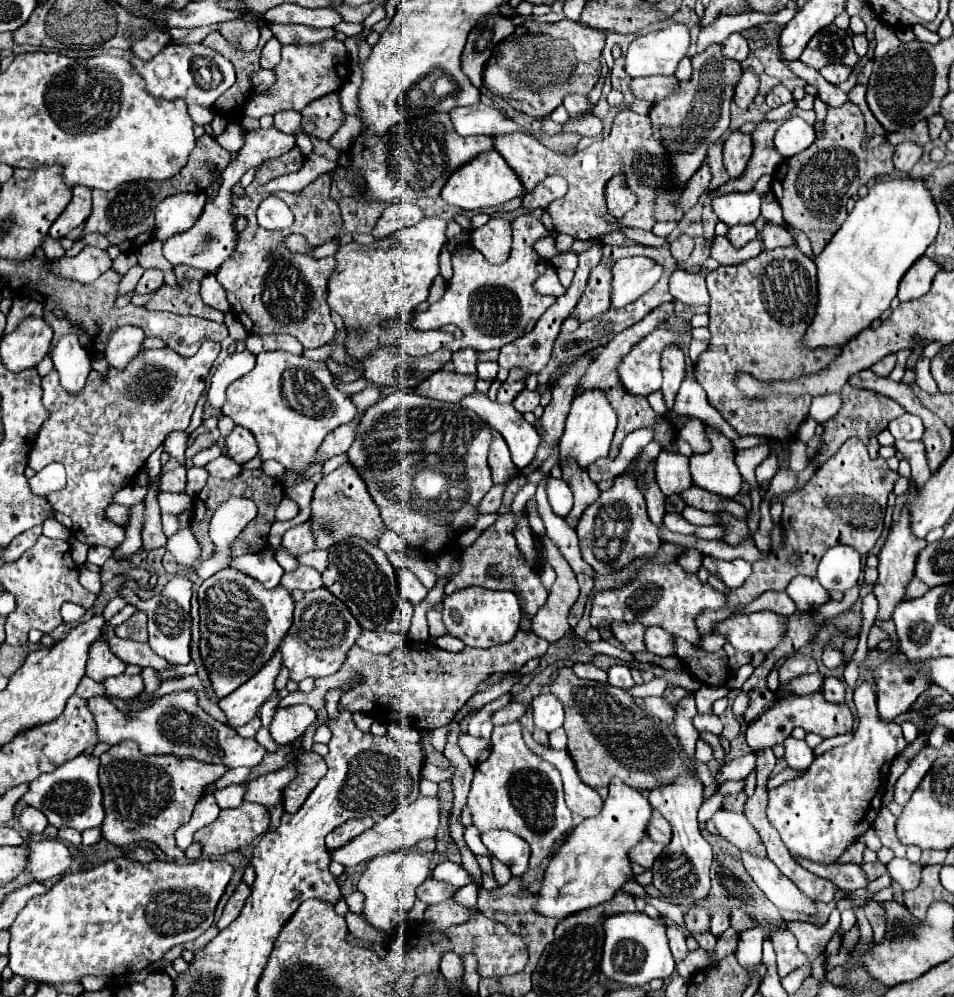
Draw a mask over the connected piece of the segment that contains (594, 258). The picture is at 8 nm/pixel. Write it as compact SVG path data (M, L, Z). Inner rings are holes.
M592 241L592 247L590 249L584 249L584 251L578 253L578 269L576 269L574 281L568 287L568 291L562 297L558 297L558 301L552 307L546 309L546 313L540 317L540 321L536 323L536 327L528 335L524 335L524 337L520 337L520 339L516 339L516 341L512 341L512 343L508 343L508 345L504 345L500 349L500 357L498 357L500 367L504 367L506 371L512 371L512 369L528 369L528 373L538 373L538 371L542 371L546 367L546 363L550 359L550 353L552 353L552 345L554 345L554 341L556 341L556 337L560 333L560 325L564 323L564 319L570 317L572 309L578 305L578 299L580 299L580 295L586 289L586 281L588 281L590 271L602 259L602 247L604 247L602 241Z

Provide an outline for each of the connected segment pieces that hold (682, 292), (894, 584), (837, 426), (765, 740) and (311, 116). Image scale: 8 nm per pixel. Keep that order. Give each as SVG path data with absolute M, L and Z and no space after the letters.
M706 259L702 269L694 275L686 273L682 269L676 269L668 279L672 297L686 305L708 305L710 296L706 291L706 271L713 271L718 265L720 263L716 263L714 259Z
M908 505L904 507L904 511L902 511L902 517L900 517L900 521L898 521L898 525L892 529L892 533L890 533L890 537L886 539L886 545L882 547L882 551L880 551L880 565L878 565L878 571L880 571L880 575L878 575L878 581L876 581L876 585L874 585L874 595L876 595L876 599L878 599L878 617L876 617L876 621L880 623L880 621L890 621L890 617L892 617L892 611L894 611L894 607L904 599L904 593L906 593L906 587L908 587L908 583L912 581L912 577L914 577L914 569L916 569L916 557L918 557L918 553L926 547L926 541L924 539L916 539L916 537L912 537L912 533L910 533L910 515L908 515Z
M848 383L842 387L840 395L842 395L842 407L840 407L840 411L838 411L832 419L828 419L826 423L822 423L822 425L824 425L822 445L820 445L818 453L812 457L812 461L814 461L816 467L820 467L832 453L836 453L836 451L840 449L840 445L842 445L846 439L850 439L850 437L860 439L860 441L868 447L870 457L876 459L876 457L878 457L878 449L880 449L880 443L878 443L878 439L876 439L878 433L884 431L892 419L904 415L904 409L902 409L898 403L894 403L892 399L882 397L882 395L878 395L878 393L870 393L870 391L866 391L866 389L856 389L856 387L848 385Z
M820 691L812 693L812 695L806 695L806 697L788 695L788 697L776 699L776 703L768 711L764 711L762 717L758 717L756 721L752 721L748 725L746 741L754 751L774 747L776 743L782 743L794 731L794 727L802 727L806 733L816 733L816 735L828 739L828 737L836 737L836 735L842 735L842 733L850 733L854 729L854 717L852 717L848 705L828 703L820 695Z
M330 93L322 99L312 101L312 105L300 111L300 115L302 115L302 133L324 141L338 131L338 127L344 123L346 117L340 109L338 93Z

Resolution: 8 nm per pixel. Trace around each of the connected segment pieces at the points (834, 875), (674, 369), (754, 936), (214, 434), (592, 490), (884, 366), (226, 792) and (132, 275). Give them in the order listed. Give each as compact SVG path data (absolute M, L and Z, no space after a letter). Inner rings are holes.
M792 855L792 859L802 865L804 869L808 869L810 873L818 875L818 877L824 877L824 879L832 879L832 883L838 887L838 889L844 889L844 891L856 891L856 889L862 889L868 885L866 877L864 877L864 871L860 865L844 865L844 863L832 863L830 865L820 865L820 863L814 863L814 861L804 861L802 857L796 857Z
M668 345L662 353L662 391L664 391L664 401L668 409L674 405L676 391L684 379L684 353L678 345Z
M763 925L756 928L748 929L742 933L742 943L736 947L736 959L738 963L748 969L750 973L756 971L756 967L762 963L762 945L764 937L770 935L776 927L773 925Z
M215 428L210 433L203 433L199 435L195 440L193 445L188 446L185 451L185 458L192 458L196 453L216 444L220 437L220 432L218 428Z
M564 463L562 465L562 479L570 485L572 493L574 493L574 507L566 517L566 523L574 529L578 525L580 515L584 513L584 509L588 505L592 505L592 501L596 501L596 497L600 497L600 489L598 485L588 477L588 473L584 469L580 469L574 463Z
M892 353L892 355L884 357L884 361L878 361L878 363L872 367L872 371L878 373L878 375L882 375L882 377L886 377L886 375L890 375L890 371L894 369L894 365L896 365L896 355Z
M232 785L232 787L226 787L222 791L216 791L214 797L216 797L216 803L218 807L238 807L242 803L242 795L246 791L246 785Z
M134 265L124 277L122 277L122 281L120 281L120 285L118 285L118 295L128 295L128 293L132 293L134 289L136 289L136 283L138 283L138 279L142 277L144 273L144 269L140 267L140 265Z

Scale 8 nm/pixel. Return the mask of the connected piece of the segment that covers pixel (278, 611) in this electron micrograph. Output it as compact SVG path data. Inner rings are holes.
M222 569L198 589L200 603L200 657L208 671L216 697L226 697L262 669L292 625L294 599L278 585L264 589L260 581L236 571Z

